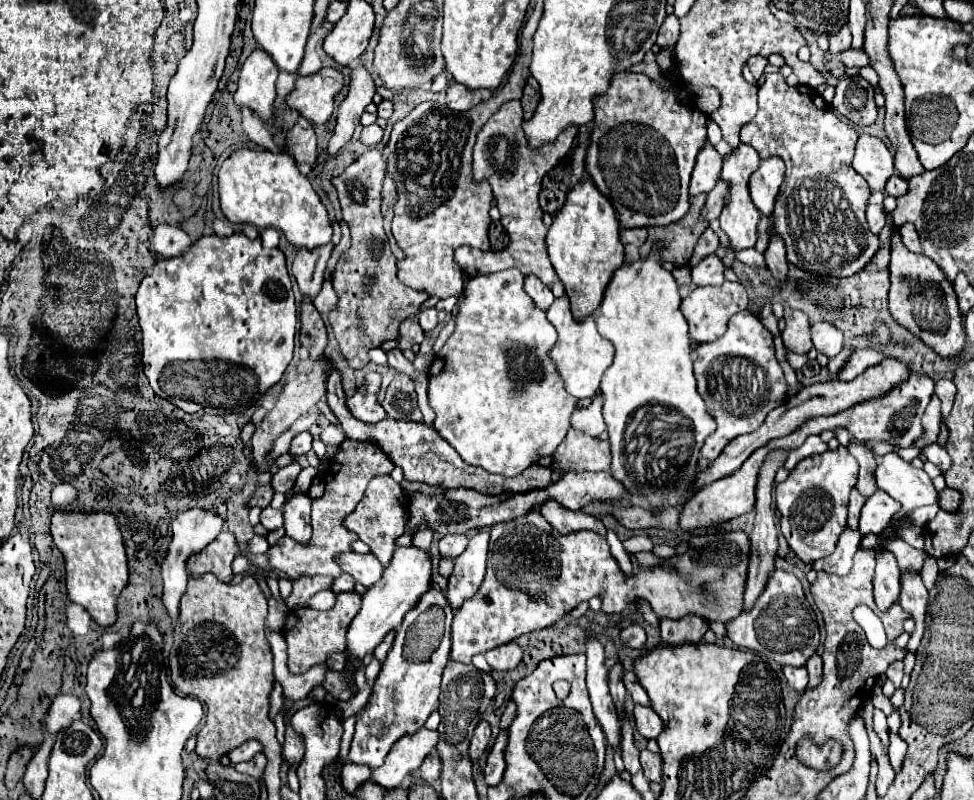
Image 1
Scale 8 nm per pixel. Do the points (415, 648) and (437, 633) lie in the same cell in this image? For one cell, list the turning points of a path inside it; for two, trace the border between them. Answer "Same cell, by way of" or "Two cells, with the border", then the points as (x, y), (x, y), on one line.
Same cell, by way of (425, 637)

